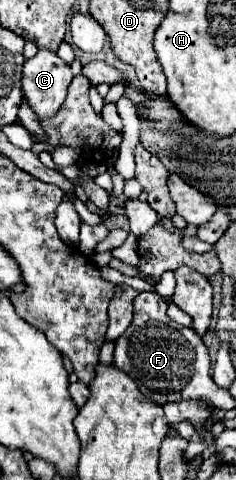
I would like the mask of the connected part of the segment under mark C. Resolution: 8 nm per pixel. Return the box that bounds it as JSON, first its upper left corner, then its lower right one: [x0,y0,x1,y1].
[22,49,72,119]

